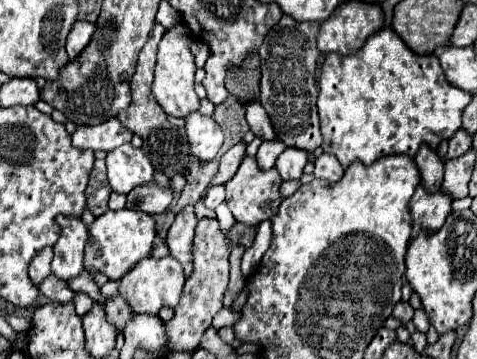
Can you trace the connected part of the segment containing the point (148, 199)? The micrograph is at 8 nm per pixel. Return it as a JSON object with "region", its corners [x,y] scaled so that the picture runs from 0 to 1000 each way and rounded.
{"region":[[[319,504],[306,515],[281,521],[268,538],[264,577],[277,588],[302,588],[310,599],[331,599],[331,593],[344,593],[352,582],[356,560],[361,560],[361,526],[335,521]]]}

